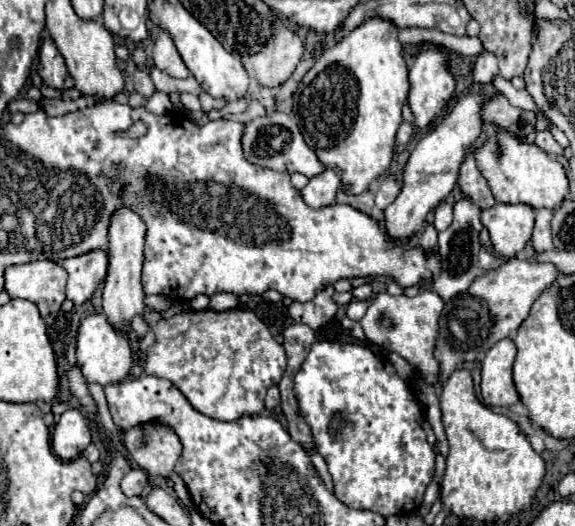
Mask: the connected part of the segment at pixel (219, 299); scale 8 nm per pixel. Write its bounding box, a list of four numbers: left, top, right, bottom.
[209,292,239,312]

